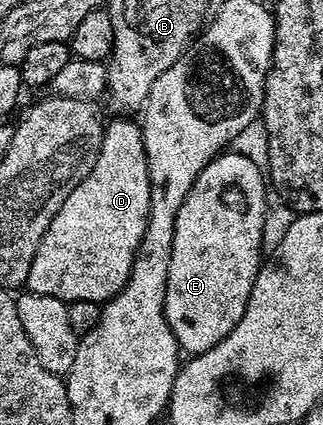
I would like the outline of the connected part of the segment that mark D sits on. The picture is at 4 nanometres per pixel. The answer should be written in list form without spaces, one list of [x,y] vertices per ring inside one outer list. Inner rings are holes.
[[[114,118],[105,125],[96,166],[88,170],[84,182],[64,198],[64,206],[52,218],[25,287],[36,294],[64,301],[96,302],[111,300],[130,278],[134,259],[150,217],[148,158],[144,154],[141,127],[130,118]]]

